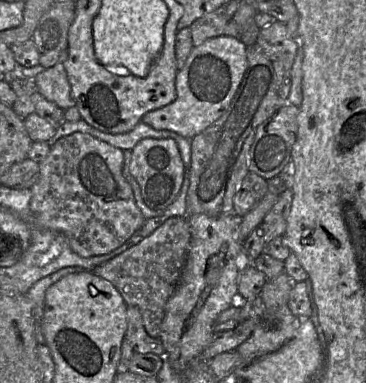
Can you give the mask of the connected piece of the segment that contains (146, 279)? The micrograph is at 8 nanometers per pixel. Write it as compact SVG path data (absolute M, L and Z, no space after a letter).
M170 217L139 243L93 269L119 291L127 306L139 309L144 328L153 338L159 338L166 303L178 285L190 242L188 217Z

